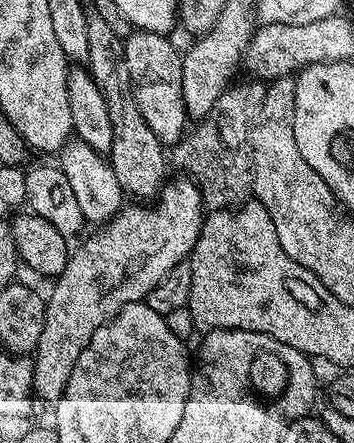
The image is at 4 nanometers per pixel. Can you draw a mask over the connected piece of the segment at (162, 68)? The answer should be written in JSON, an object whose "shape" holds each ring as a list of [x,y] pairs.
{"shape":[[[133,30],[124,42],[134,99],[150,129],[166,147],[175,146],[180,141],[178,139],[183,138],[182,129],[188,125],[185,99],[182,97],[183,56],[172,41],[169,36]]]}

